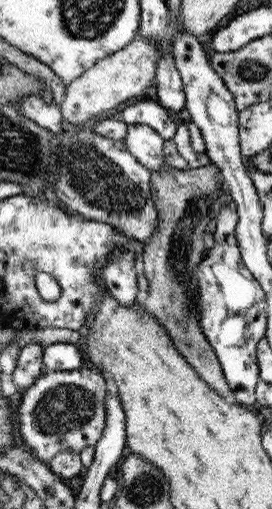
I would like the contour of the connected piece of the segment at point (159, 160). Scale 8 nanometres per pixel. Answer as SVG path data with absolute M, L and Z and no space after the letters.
M129 124L128 134L123 138L128 152L136 158L144 168L161 170L165 166L164 139L150 126Z

